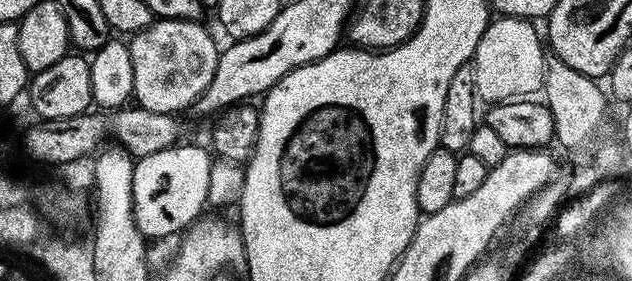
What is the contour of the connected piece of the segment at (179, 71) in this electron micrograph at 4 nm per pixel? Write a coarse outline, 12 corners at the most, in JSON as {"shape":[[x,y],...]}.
{"shape":[[188,18],[128,39],[136,105],[180,115],[215,76],[219,45]]}

